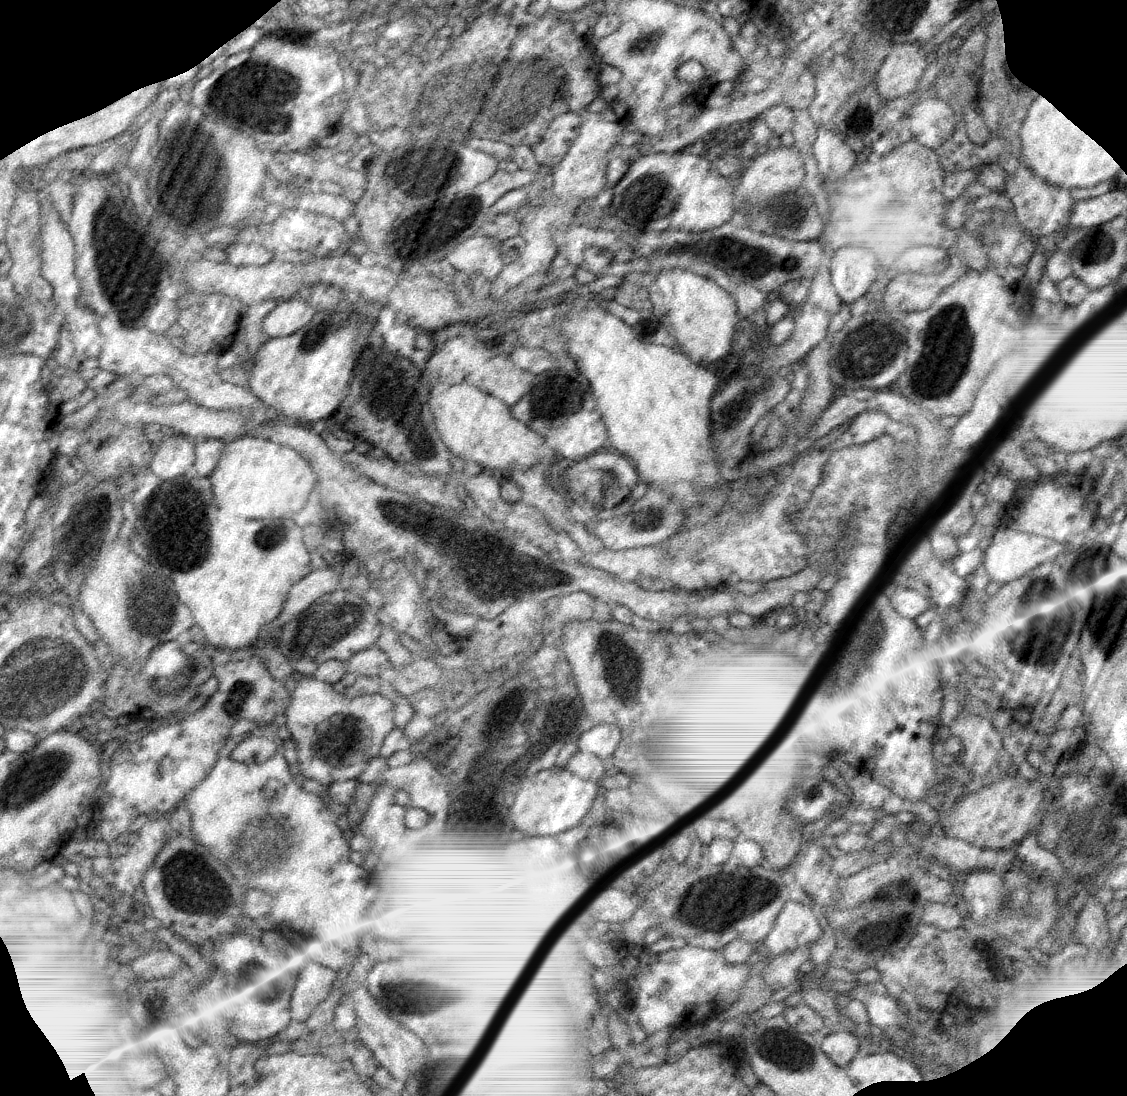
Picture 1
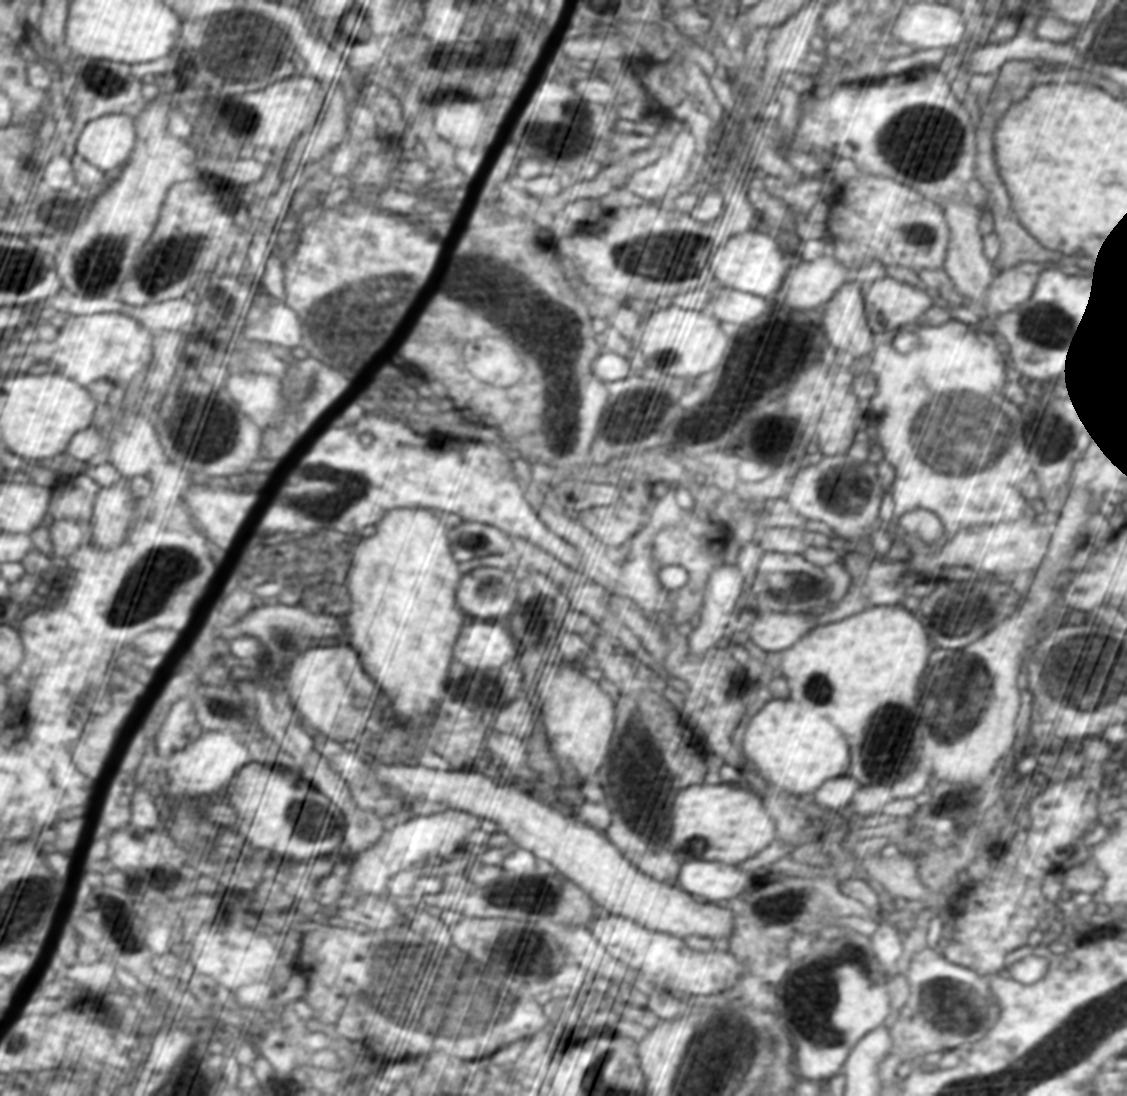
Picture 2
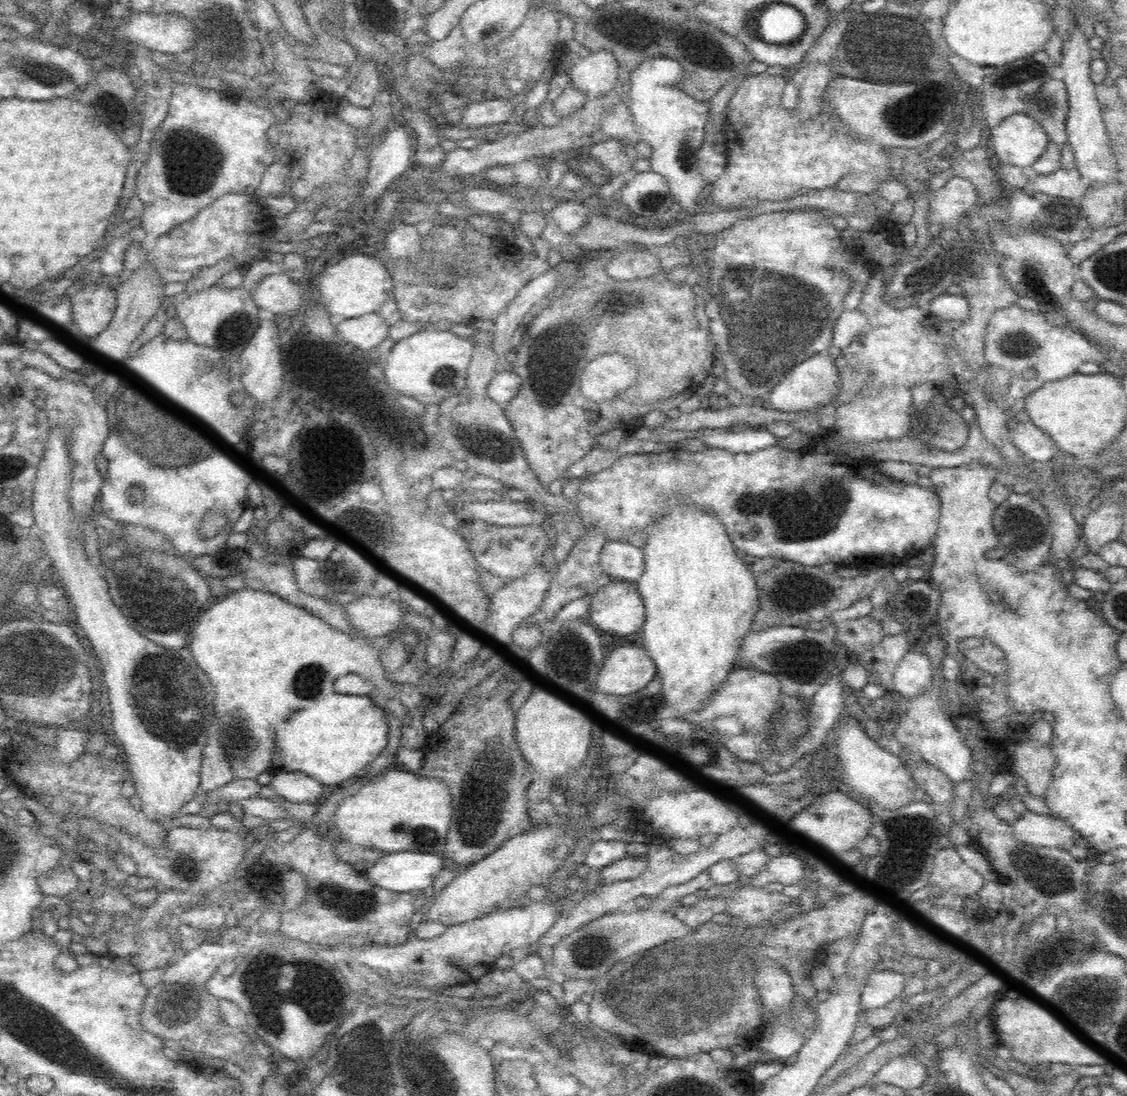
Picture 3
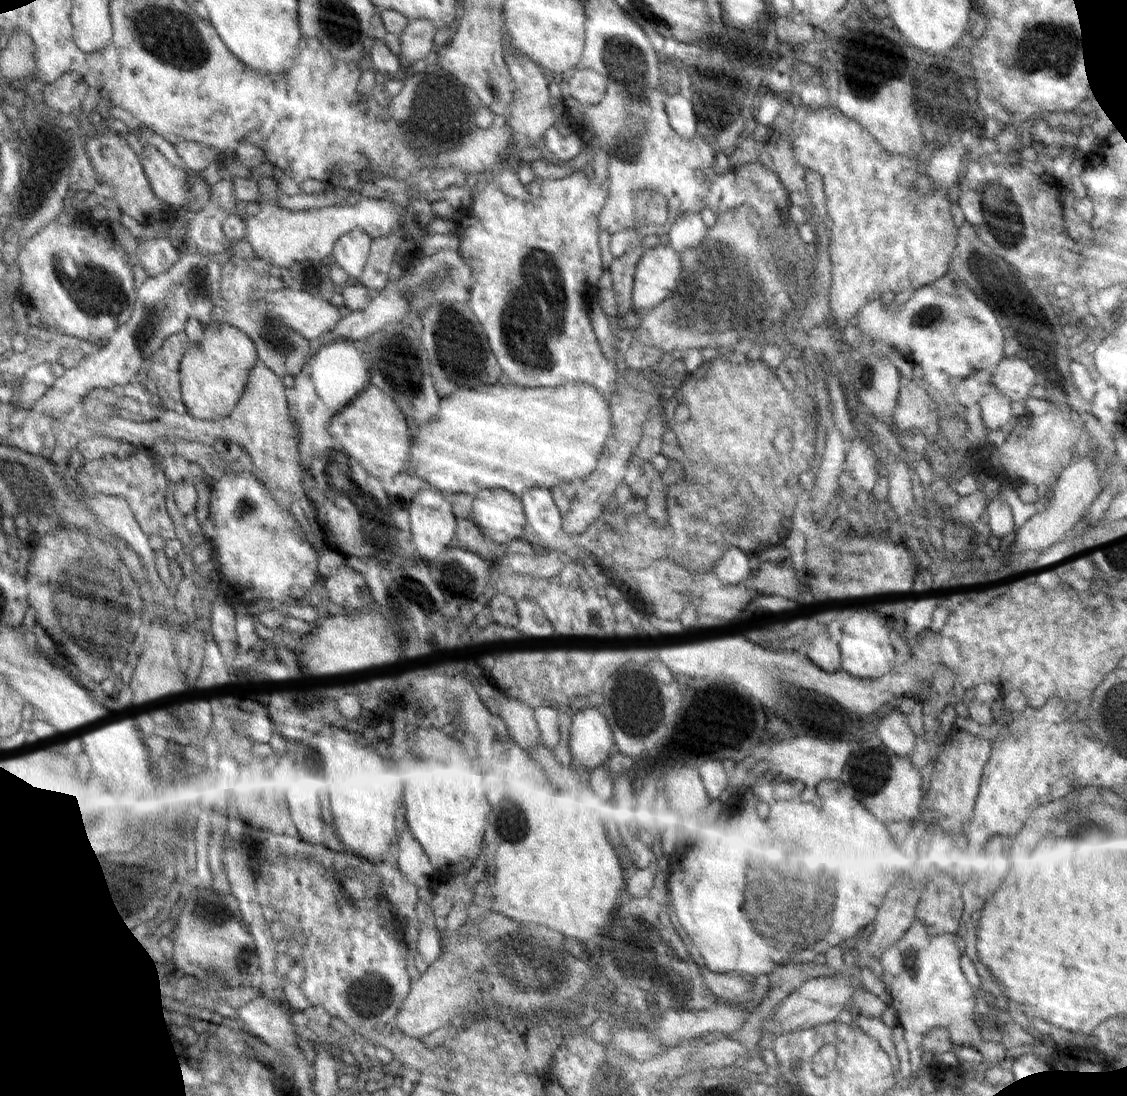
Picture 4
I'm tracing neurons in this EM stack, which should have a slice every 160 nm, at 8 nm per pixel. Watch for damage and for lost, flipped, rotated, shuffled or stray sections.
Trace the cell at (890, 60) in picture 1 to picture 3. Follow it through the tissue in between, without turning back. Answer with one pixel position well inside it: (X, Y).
(1033, 829)

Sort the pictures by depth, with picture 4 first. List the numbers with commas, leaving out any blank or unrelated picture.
4, 3, 2, 1

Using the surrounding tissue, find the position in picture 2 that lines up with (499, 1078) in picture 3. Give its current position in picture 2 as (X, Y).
(628, 1083)

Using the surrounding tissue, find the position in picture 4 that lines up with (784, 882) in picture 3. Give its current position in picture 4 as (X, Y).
(159, 458)

